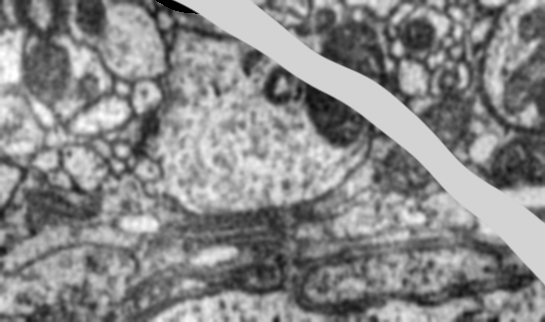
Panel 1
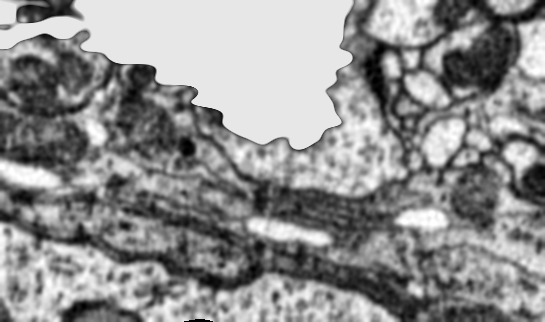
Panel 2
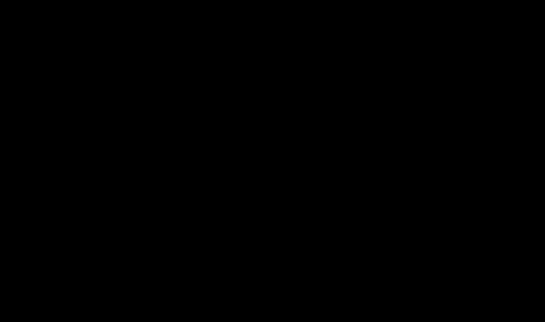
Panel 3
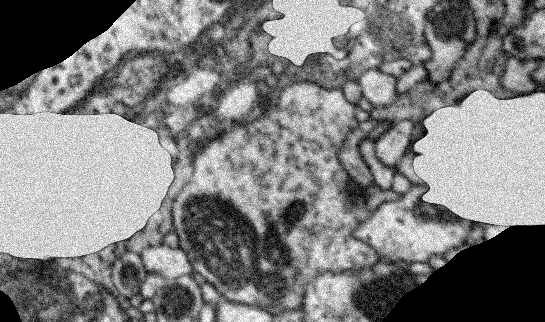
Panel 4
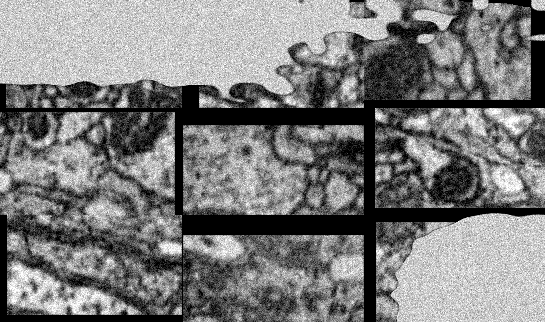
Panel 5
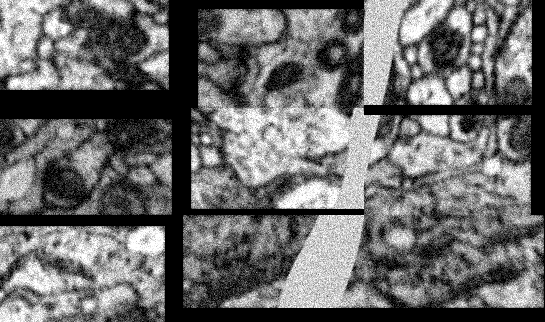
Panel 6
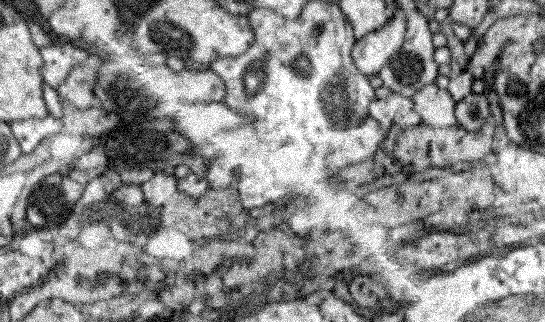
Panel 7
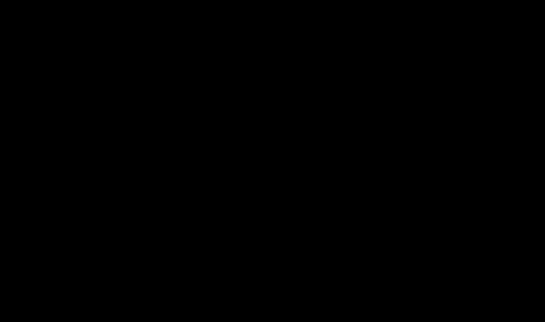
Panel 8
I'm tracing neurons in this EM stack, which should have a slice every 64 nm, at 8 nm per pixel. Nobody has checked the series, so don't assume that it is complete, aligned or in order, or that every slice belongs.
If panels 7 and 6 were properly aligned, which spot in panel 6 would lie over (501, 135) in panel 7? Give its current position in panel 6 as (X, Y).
(493, 148)

